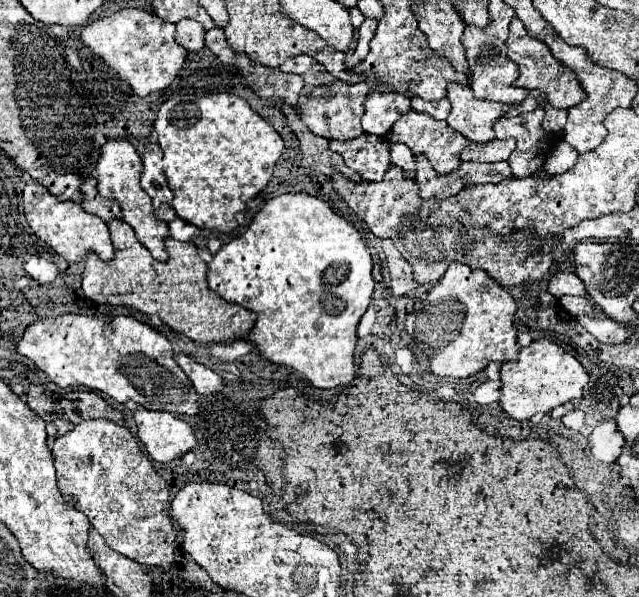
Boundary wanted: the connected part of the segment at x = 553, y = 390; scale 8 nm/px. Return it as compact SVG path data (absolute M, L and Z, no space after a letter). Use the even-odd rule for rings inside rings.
M539 339L523 347L515 363L507 361L501 365L501 381L501 407L509 417L525 421L537 413L549 413L553 407L581 397L589 375L585 367L563 347L549 339Z

